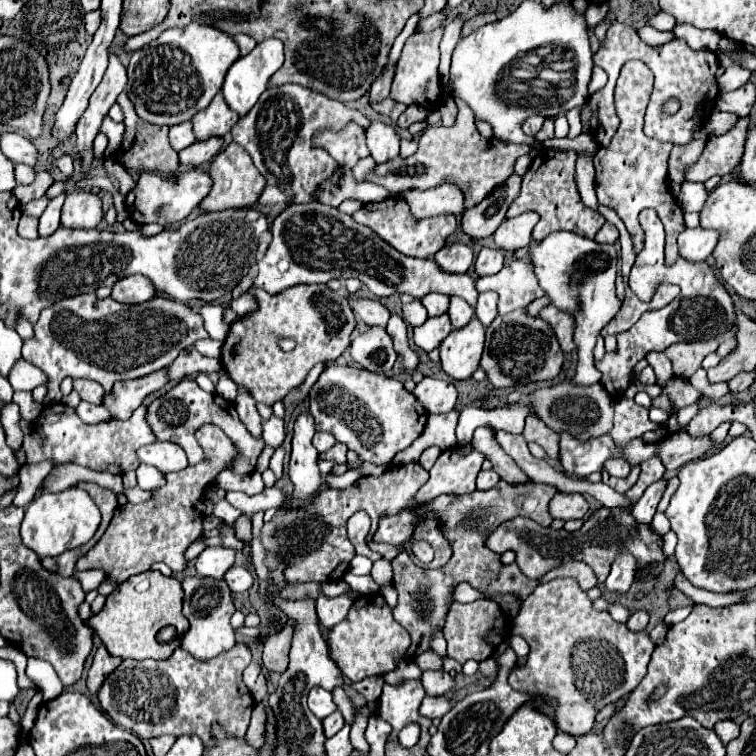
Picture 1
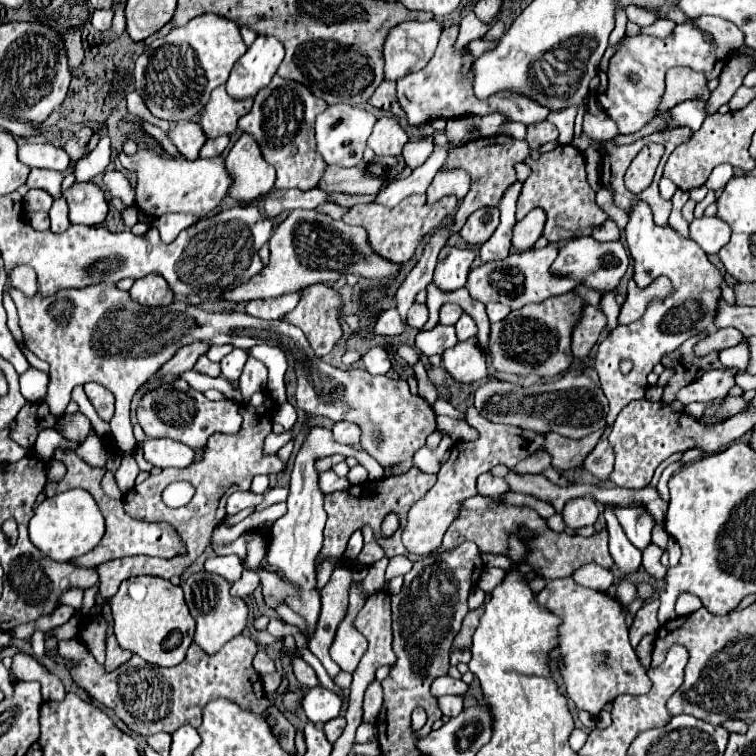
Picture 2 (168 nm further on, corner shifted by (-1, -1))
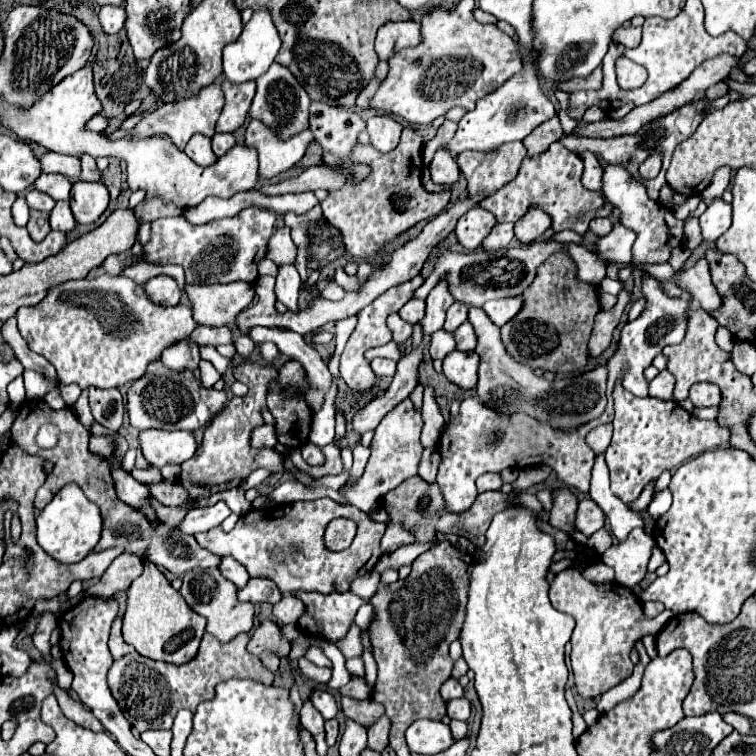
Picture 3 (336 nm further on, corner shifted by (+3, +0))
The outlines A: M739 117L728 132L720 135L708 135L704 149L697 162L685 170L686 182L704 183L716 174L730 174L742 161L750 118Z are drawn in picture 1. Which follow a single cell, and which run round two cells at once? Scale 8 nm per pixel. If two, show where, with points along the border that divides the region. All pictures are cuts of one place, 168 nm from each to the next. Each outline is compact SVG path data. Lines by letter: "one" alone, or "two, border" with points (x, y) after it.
A: one

